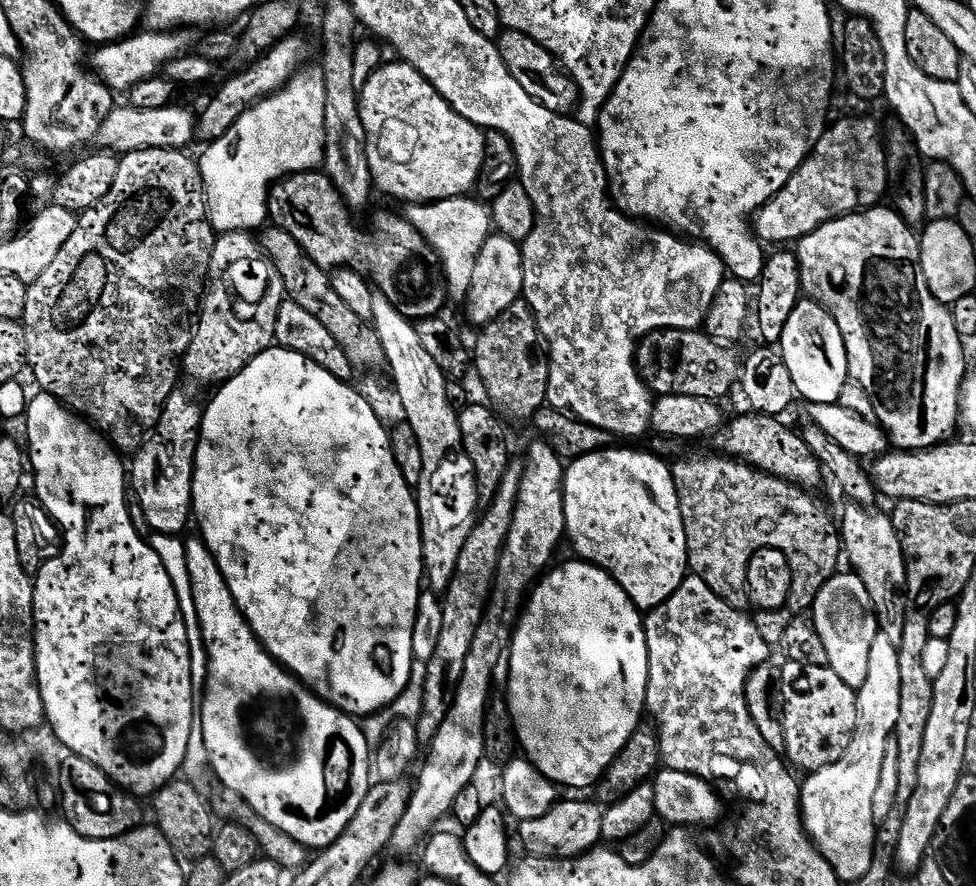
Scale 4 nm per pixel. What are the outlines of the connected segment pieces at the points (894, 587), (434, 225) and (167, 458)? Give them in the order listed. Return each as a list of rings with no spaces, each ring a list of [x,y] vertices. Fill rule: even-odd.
[[[849,503],[842,520],[842,548],[851,571],[862,578],[866,590],[876,607],[880,630],[891,640],[899,641],[904,630],[904,619],[908,617],[909,603],[906,599],[908,587],[908,562],[900,545],[900,535],[892,525],[891,515],[874,512],[871,507]]]
[[[463,195],[436,200],[433,204],[414,204],[407,211],[406,219],[424,235],[428,245],[440,258],[449,297],[453,301],[467,301],[470,282],[474,282],[478,254],[482,254],[482,246],[494,232],[489,209],[479,199]]]
[[[183,390],[170,394],[166,406],[162,410],[160,420],[145,439],[140,451],[135,453],[133,464],[130,464],[130,488],[137,492],[138,502],[142,502],[142,511],[153,533],[161,536],[180,536],[188,520],[193,519],[192,479],[196,469],[196,451],[200,441],[200,423],[204,417],[204,408],[196,405]]]

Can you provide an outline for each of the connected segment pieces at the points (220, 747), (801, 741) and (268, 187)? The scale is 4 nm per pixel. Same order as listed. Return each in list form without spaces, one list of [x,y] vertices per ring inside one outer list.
[[[199,538],[190,539],[185,543],[186,558],[188,559],[188,569],[190,570],[190,586],[194,590],[194,606],[198,610],[198,622],[202,626],[202,638],[208,651],[208,675],[202,684],[202,699],[198,704],[198,732],[204,735],[204,748],[208,751],[208,760],[212,763],[212,768],[216,771],[216,776],[221,781],[223,787],[234,790],[234,794],[242,797],[251,808],[266,822],[273,826],[278,826],[278,830],[283,830],[295,842],[309,850],[323,850],[335,844],[336,839],[350,826],[354,814],[358,814],[358,806],[362,806],[362,798],[366,798],[369,788],[374,783],[373,753],[370,751],[369,744],[364,736],[363,727],[347,712],[340,712],[333,704],[320,699],[307,684],[303,684],[297,676],[293,676],[288,669],[283,668],[276,659],[273,658],[262,645],[252,628],[246,622],[246,618],[240,612],[240,608],[234,602],[234,594],[230,594],[230,586],[226,586],[222,570],[210,554],[210,550]]]
[[[787,661],[780,668],[778,692],[784,695],[784,712],[782,708],[782,723],[784,726],[784,747],[786,760],[793,769],[805,768],[805,773],[817,772],[820,768],[830,766],[846,754],[846,746],[850,746],[850,738],[858,726],[860,702],[857,689],[851,688],[834,674],[830,667],[806,666],[802,662]]]
[[[305,67],[296,73],[289,82],[279,92],[273,96],[268,96],[264,100],[257,102],[250,110],[246,110],[246,114],[242,114],[242,118],[238,118],[238,122],[234,122],[234,126],[222,138],[211,141],[207,145],[208,148],[204,152],[204,157],[199,157],[198,163],[200,173],[204,179],[204,195],[208,197],[208,221],[212,223],[212,231],[217,234],[225,232],[252,232],[260,230],[269,223],[268,215],[268,194],[272,191],[274,181],[279,182],[285,176],[293,176],[295,172],[315,172],[323,165],[324,162],[324,139],[326,138],[326,82],[324,81],[324,73],[319,67]]]

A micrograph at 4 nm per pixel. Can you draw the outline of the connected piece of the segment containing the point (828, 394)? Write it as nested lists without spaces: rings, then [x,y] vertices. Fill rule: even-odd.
[[[801,299],[786,322],[778,347],[786,358],[790,378],[794,378],[796,394],[801,401],[808,400],[809,405],[839,401],[842,386],[850,380],[846,342],[840,338],[838,322],[834,322],[832,315],[821,304]]]

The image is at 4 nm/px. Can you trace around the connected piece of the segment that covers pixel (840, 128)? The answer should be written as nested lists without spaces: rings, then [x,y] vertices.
[[[872,120],[829,123],[822,138],[790,178],[790,182],[786,182],[780,193],[763,204],[756,213],[756,239],[768,246],[791,245],[839,216],[879,205],[883,201],[880,199],[885,199],[887,190],[888,171],[881,125],[876,125]]]

